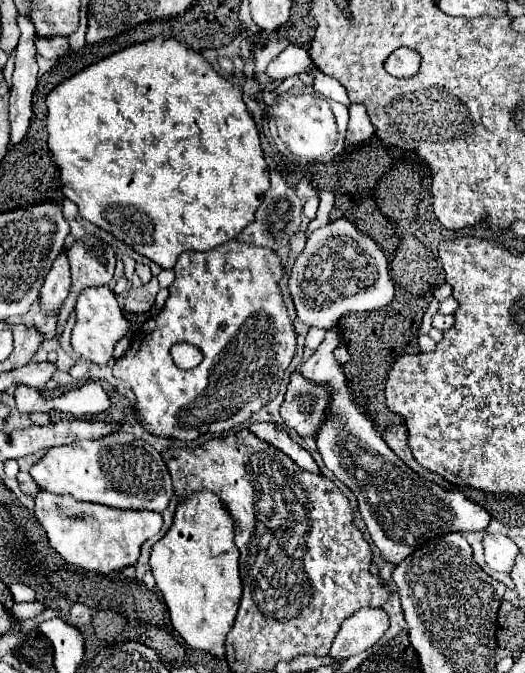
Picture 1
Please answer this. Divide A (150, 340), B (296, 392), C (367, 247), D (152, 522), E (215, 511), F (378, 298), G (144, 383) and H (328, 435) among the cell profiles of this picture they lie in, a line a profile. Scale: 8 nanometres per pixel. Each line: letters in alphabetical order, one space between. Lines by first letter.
A G
B
C F
D
E
H

